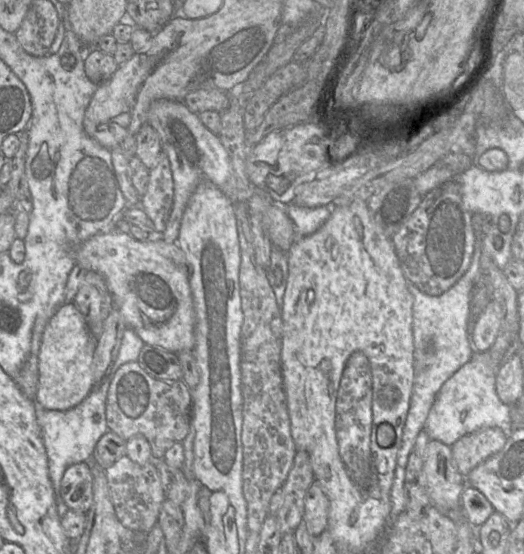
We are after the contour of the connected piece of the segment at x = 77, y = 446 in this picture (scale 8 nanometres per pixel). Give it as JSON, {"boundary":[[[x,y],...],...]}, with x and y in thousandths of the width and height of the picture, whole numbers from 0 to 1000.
{"boundary":[[[204,681],[200,690],[191,699],[179,699],[177,702],[174,702],[168,715],[155,727],[124,742],[92,740],[84,736],[74,727],[71,727],[71,715],[69,715],[69,729],[67,729],[69,755],[78,773],[78,787],[88,809],[94,861],[101,875],[109,912],[109,926],[116,937],[132,922],[132,917],[122,908],[115,892],[116,866],[124,848],[135,839],[153,834],[164,834],[168,827],[174,821],[177,821],[179,810],[189,792],[206,778],[206,769],[202,762],[202,722],[210,691],[214,688],[210,684],[212,681]]]}

